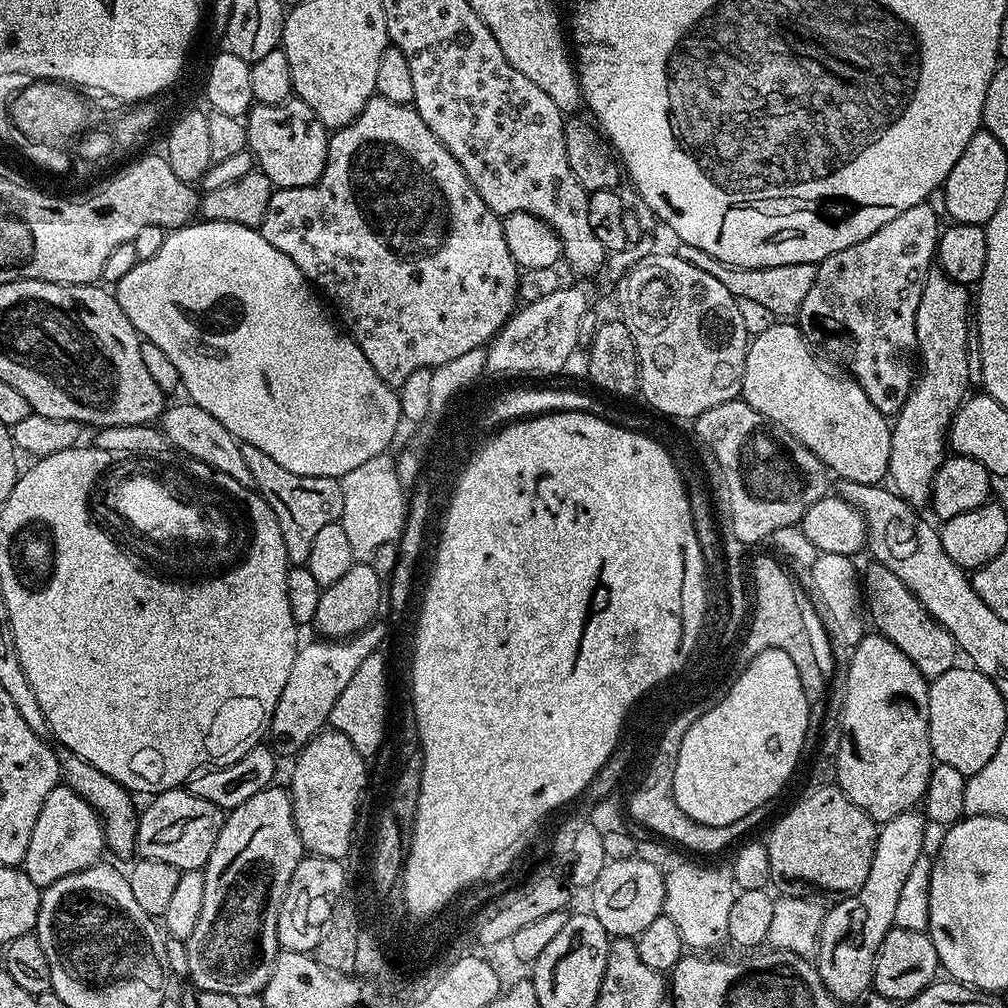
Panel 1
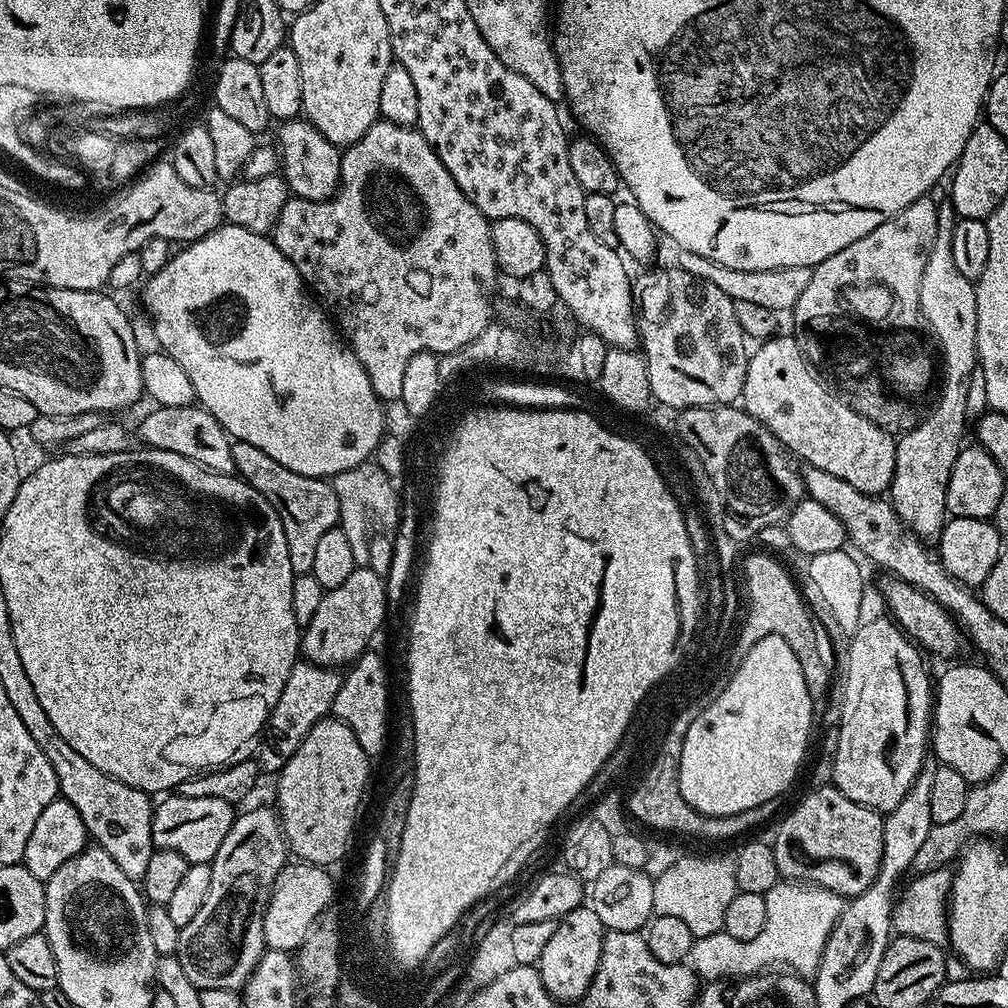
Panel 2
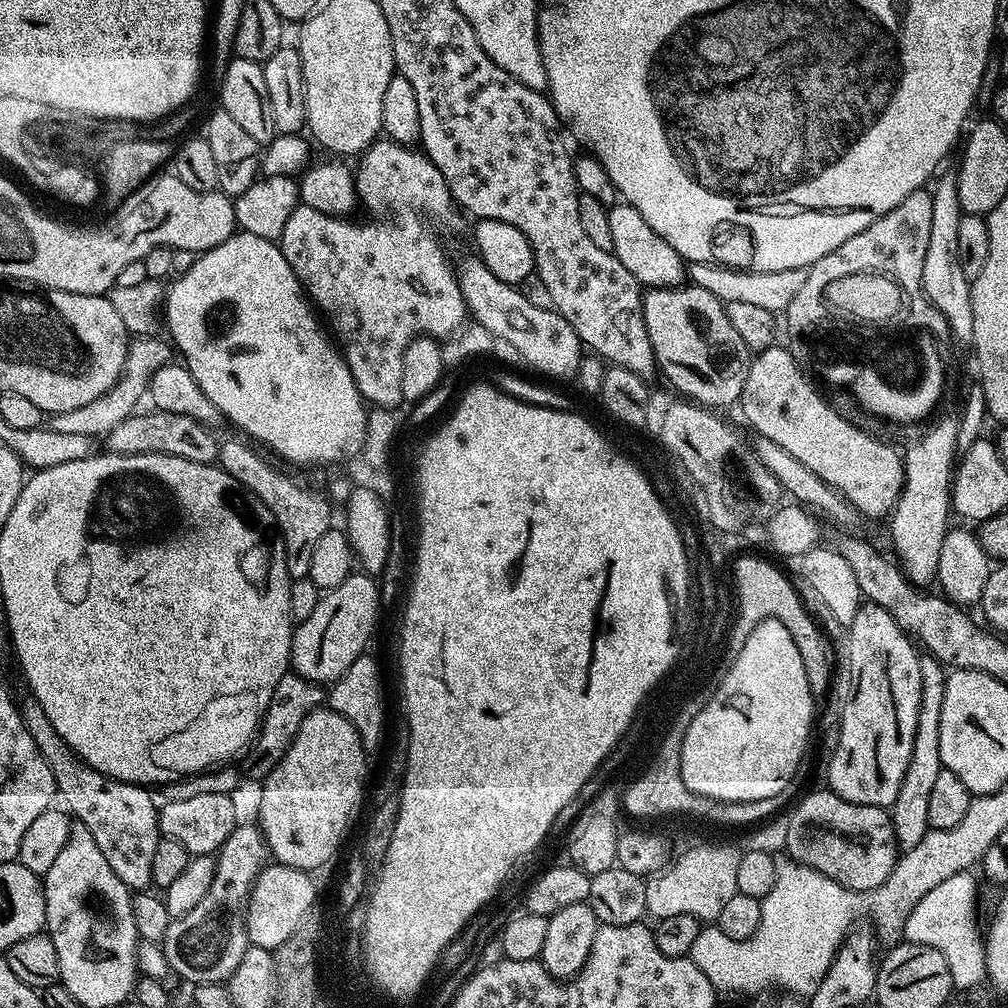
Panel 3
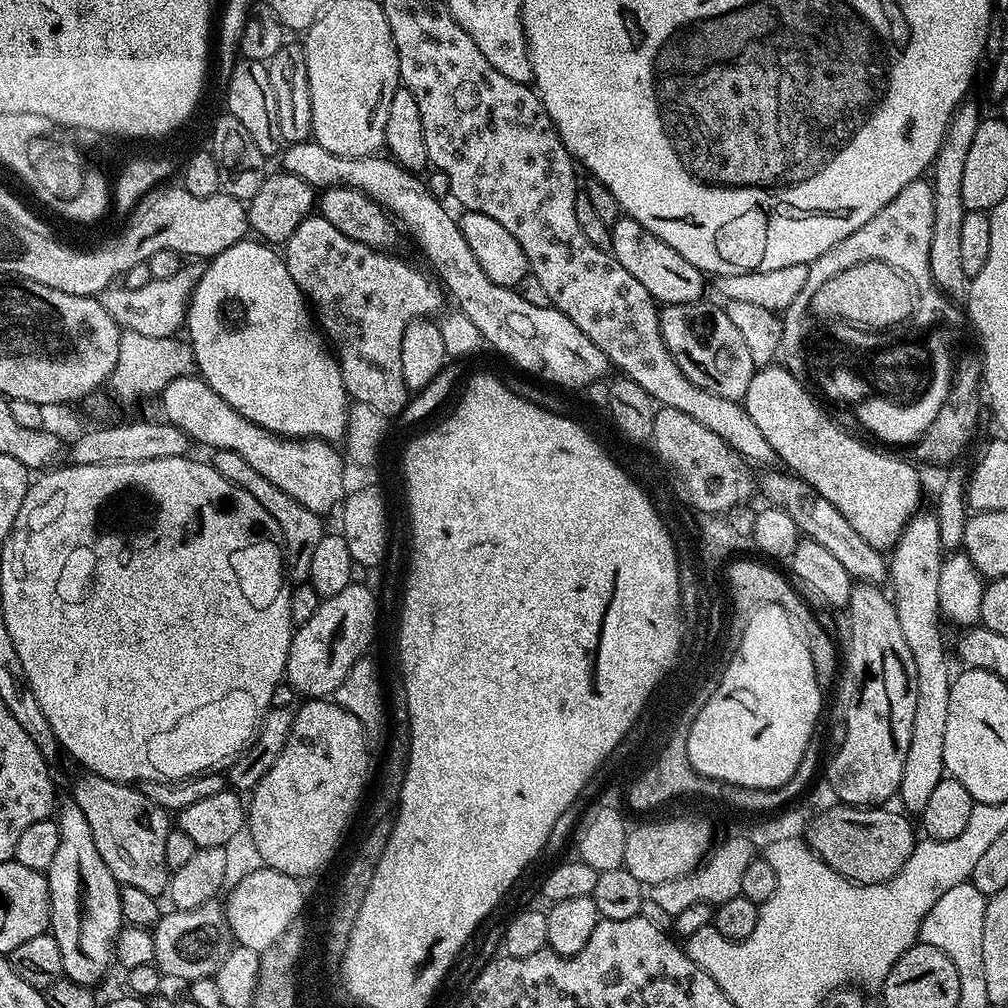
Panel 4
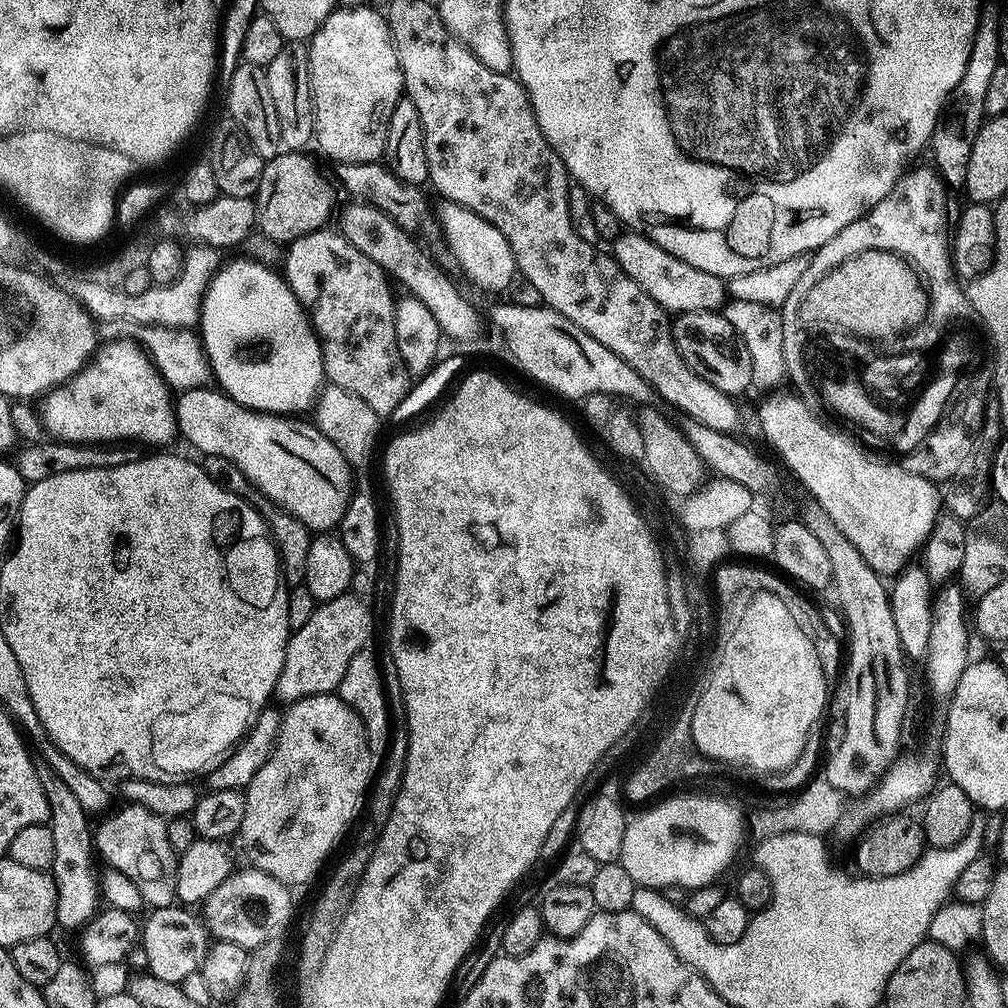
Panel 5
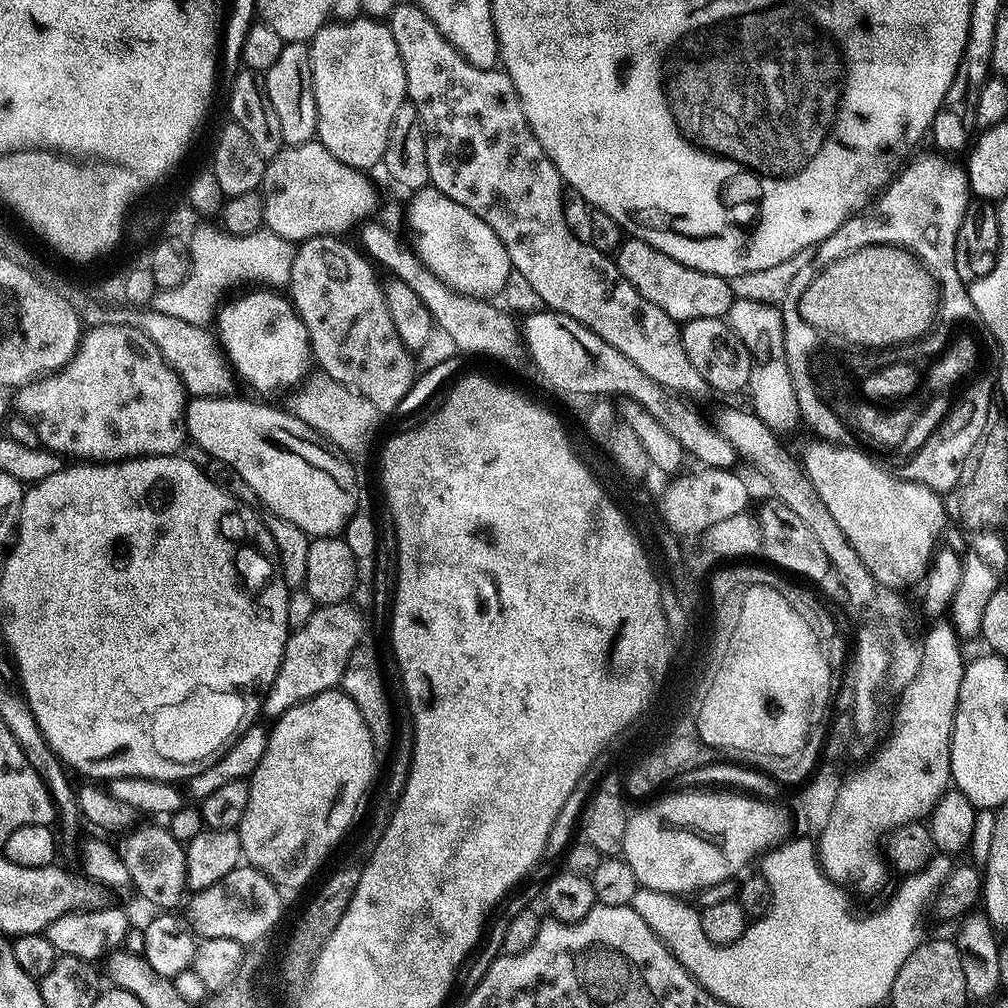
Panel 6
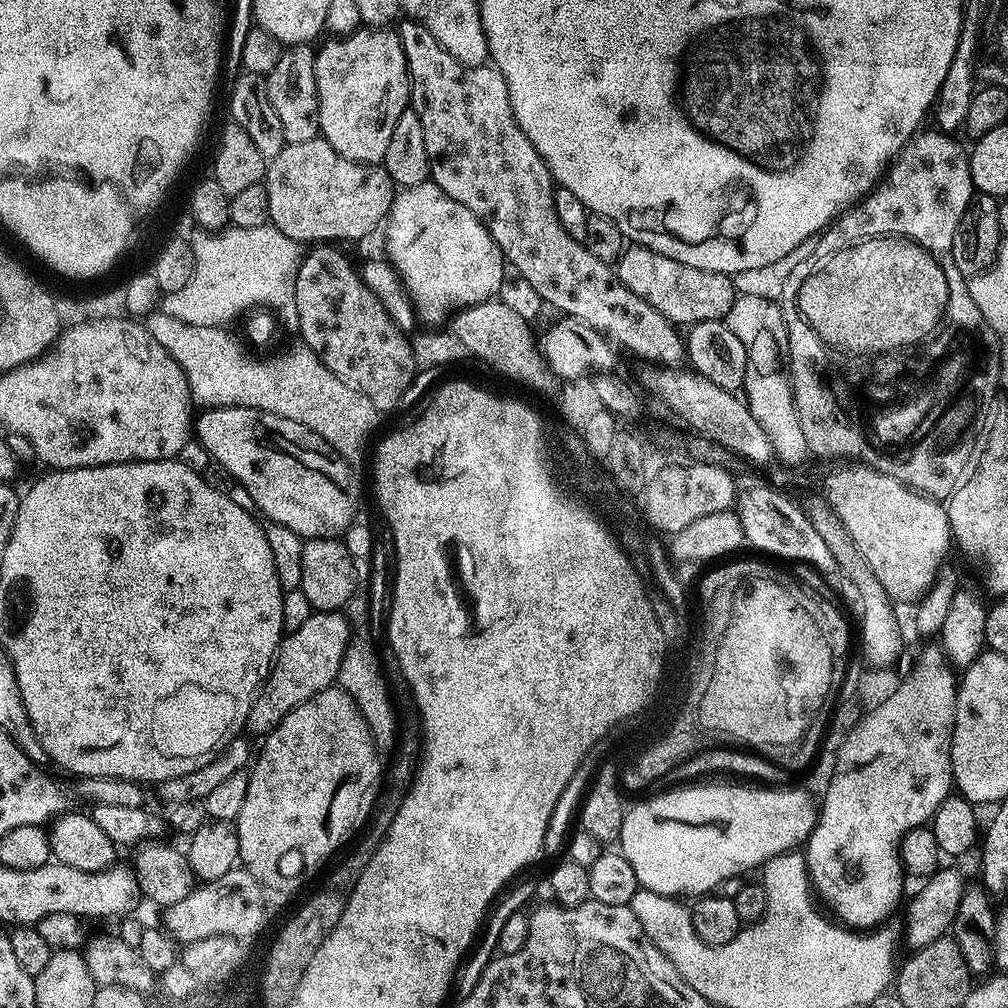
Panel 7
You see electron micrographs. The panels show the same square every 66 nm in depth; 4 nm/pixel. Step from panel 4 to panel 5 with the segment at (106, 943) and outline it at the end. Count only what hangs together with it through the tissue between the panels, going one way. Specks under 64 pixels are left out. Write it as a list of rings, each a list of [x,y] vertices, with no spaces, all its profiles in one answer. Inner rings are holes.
[[[38,767],[38,778],[42,782],[42,790],[46,790],[48,803],[47,825],[54,834],[54,862],[50,875],[56,881],[56,919],[59,927],[83,929],[94,916],[102,904],[101,881],[96,874],[96,864],[92,861],[94,856],[94,828],[88,820],[88,813],[74,798],[66,782],[54,774],[54,770]]]

